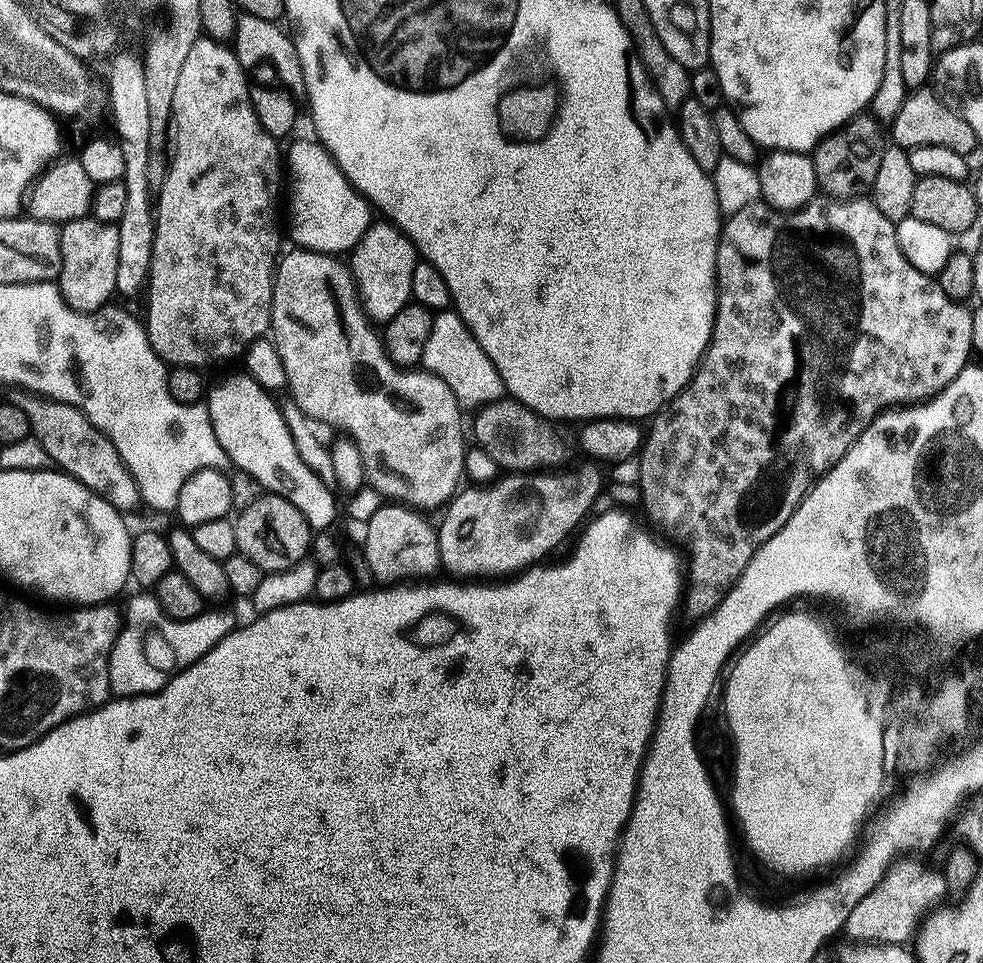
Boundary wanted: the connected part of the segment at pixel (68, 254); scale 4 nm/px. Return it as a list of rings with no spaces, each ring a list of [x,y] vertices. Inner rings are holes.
[[[89,218],[75,220],[60,228],[62,242],[62,274],[58,281],[64,301],[75,312],[94,314],[99,308],[109,307],[117,295],[119,230],[117,225],[104,224]]]

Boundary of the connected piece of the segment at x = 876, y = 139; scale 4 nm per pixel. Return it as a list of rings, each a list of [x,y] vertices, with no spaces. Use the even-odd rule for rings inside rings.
[[[861,114],[830,134],[811,153],[819,191],[833,200],[859,200],[871,193],[882,166],[882,154],[890,146],[886,132],[871,115]]]

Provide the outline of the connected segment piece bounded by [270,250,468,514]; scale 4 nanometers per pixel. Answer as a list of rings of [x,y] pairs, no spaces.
[[[292,250],[292,253],[285,255],[283,259],[279,261],[277,270],[276,270],[276,289],[274,290],[274,302],[272,303],[272,330],[270,333],[271,339],[274,341],[278,354],[282,354],[282,366],[286,366],[286,378],[288,379],[287,391],[292,392],[292,396],[296,399],[296,404],[309,416],[312,420],[317,420],[320,424],[325,424],[328,428],[337,428],[340,431],[340,434],[343,434],[345,437],[350,438],[358,446],[358,450],[362,450],[362,458],[364,459],[364,465],[368,471],[368,484],[371,487],[376,487],[382,495],[385,496],[385,501],[395,502],[400,506],[407,506],[410,508],[417,509],[425,514],[432,514],[432,511],[435,508],[443,509],[445,506],[452,503],[456,499],[458,493],[461,491],[462,485],[465,483],[466,477],[464,474],[464,463],[466,462],[466,454],[468,453],[468,448],[466,443],[464,444],[464,432],[466,436],[466,420],[464,424],[464,416],[466,416],[465,409],[461,408],[458,398],[455,396],[455,391],[446,384],[445,381],[440,377],[433,376],[430,372],[425,370],[409,370],[407,368],[400,368],[392,359],[388,356],[388,351],[384,345],[384,337],[378,331],[377,325],[373,324],[369,320],[368,315],[364,313],[364,305],[360,303],[360,291],[356,289],[356,279],[352,276],[351,267],[343,259],[337,258],[335,255],[324,255],[322,253],[314,252],[305,252],[301,250]]]

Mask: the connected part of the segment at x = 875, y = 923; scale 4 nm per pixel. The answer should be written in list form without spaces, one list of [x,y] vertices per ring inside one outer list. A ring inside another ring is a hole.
[[[904,863],[891,867],[884,881],[869,896],[862,898],[862,902],[858,902],[844,927],[849,941],[908,946],[917,939],[922,921],[941,903],[939,900],[946,896],[946,892],[939,875],[931,876],[920,864]]]

